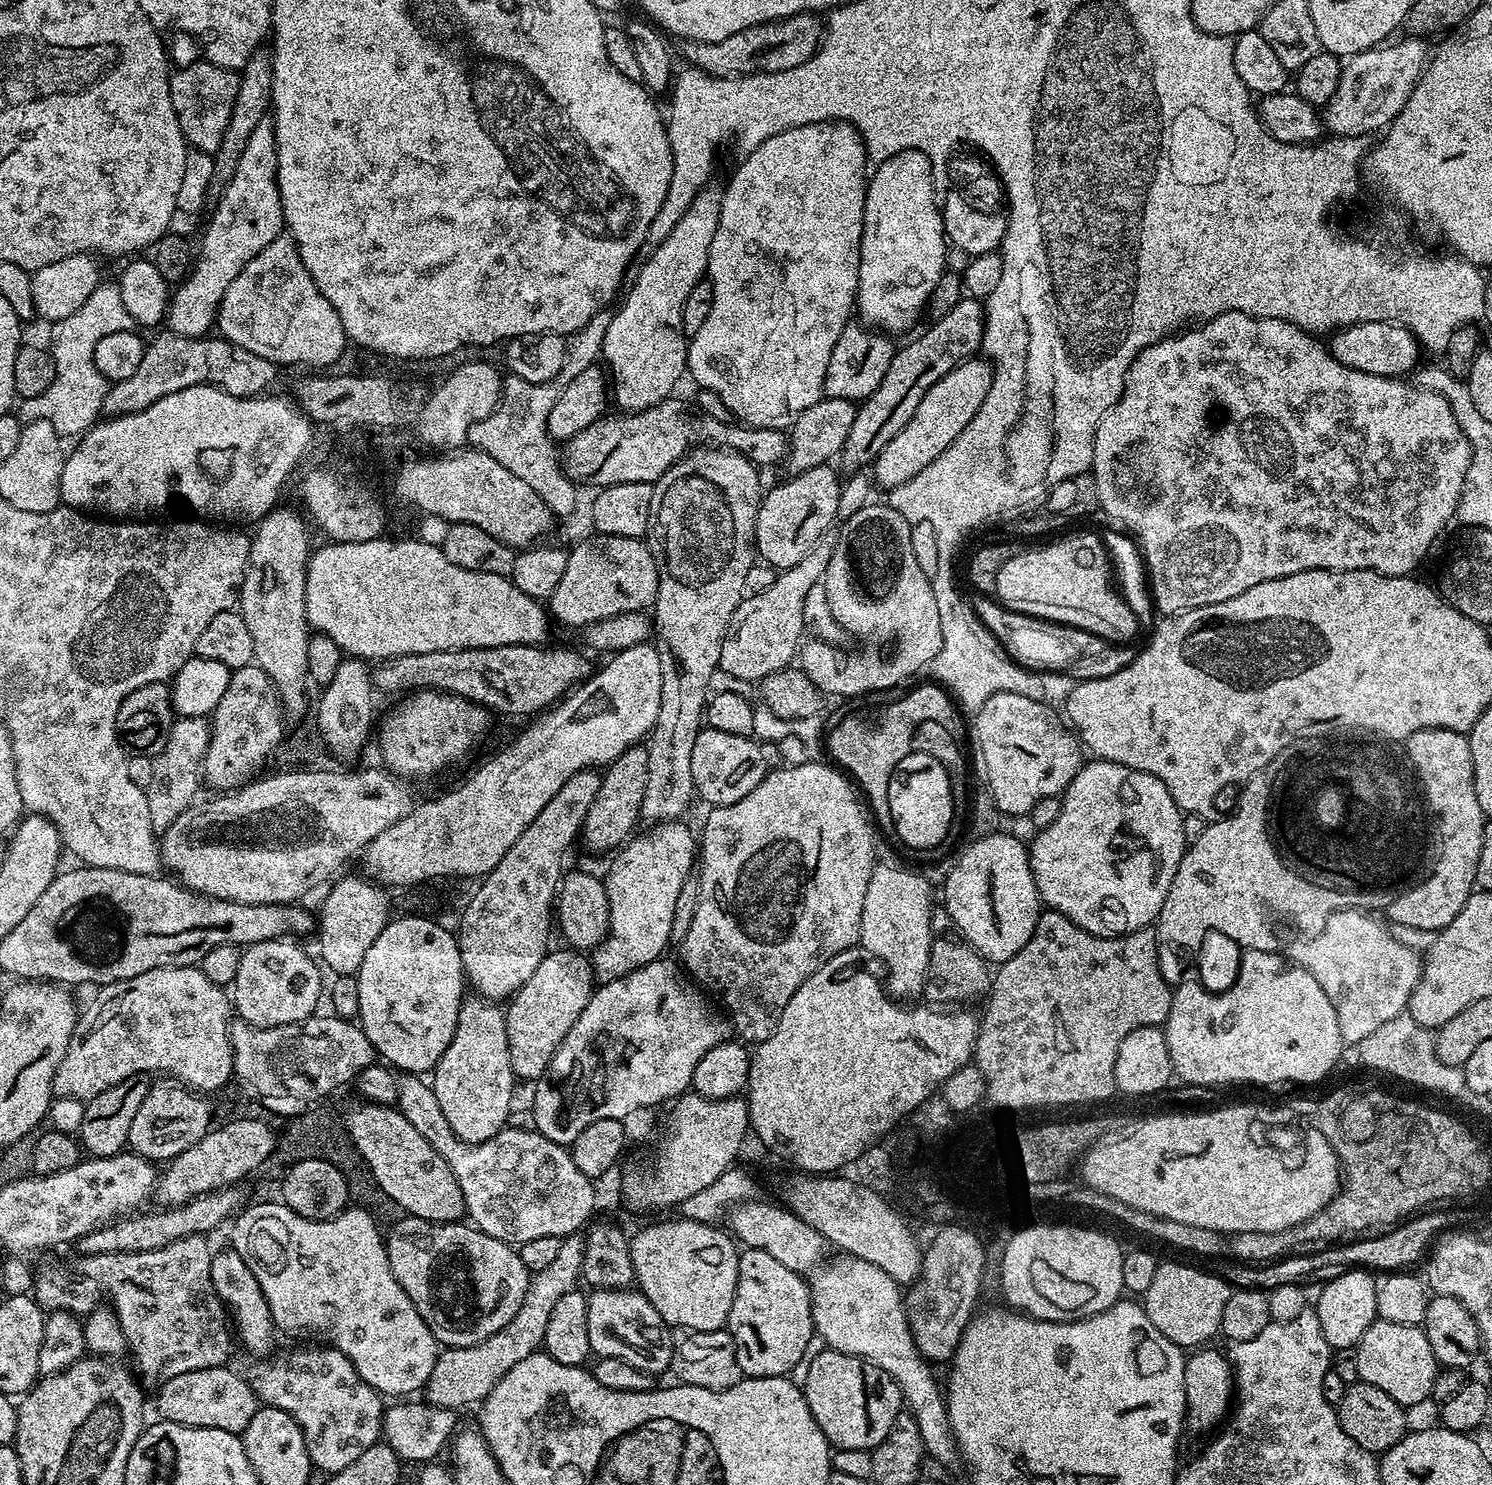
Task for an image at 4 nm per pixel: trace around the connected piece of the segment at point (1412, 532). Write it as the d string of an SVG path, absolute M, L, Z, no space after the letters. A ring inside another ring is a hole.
M1223 312L1215 316L1214 319L1205 320L1193 328L1196 328L1193 332L1181 331L1179 334L1165 336L1158 343L1146 346L1136 355L1128 371L1128 377L1124 380L1124 392L1120 395L1120 401L1102 417L1100 425L1096 427L1096 437L1094 438L1094 454L1092 455L1090 475L1096 479L1098 486L1099 511L1105 512L1110 519L1117 520L1116 524L1121 529L1127 530L1133 537L1138 538L1143 561L1146 565L1147 579L1150 581L1150 593L1155 611L1160 614L1175 614L1184 612L1187 608L1226 602L1226 598L1238 598L1238 594L1242 594L1242 590L1250 590L1250 586L1258 586L1258 582L1286 578L1290 574L1298 574L1302 570L1330 570L1331 572L1374 570L1383 576L1412 576L1415 573L1415 568L1420 564L1420 559L1431 550L1432 543L1439 538L1440 531L1457 515L1463 483L1466 480L1466 472L1470 468L1473 455L1471 442L1463 433L1462 428L1458 426L1458 419L1455 418L1446 398L1440 393L1417 387L1404 378L1366 374L1362 370L1354 370L1343 364L1338 358L1334 358L1323 343L1319 344L1316 341L1319 339L1313 333L1305 332L1304 329L1278 318L1247 316L1245 312Z

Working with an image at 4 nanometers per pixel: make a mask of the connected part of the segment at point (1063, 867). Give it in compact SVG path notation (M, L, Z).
M1095 758L1081 763L1078 774L1070 782L1070 786L1062 793L1060 813L1050 826L1039 829L1035 833L1032 844L1030 840L1030 868L1034 874L1036 889L1041 901L1051 911L1066 914L1070 922L1074 922L1082 930L1086 930L1092 936L1125 936L1136 932L1139 928L1149 927L1159 917L1162 910L1162 902L1166 902L1166 894L1170 890L1170 882L1174 882L1174 874L1178 874L1178 862L1182 862L1186 839L1184 840L1185 813L1180 811L1179 806L1170 798L1170 790L1158 778L1146 774L1142 770L1134 770L1130 766L1122 766L1118 762L1098 760Z

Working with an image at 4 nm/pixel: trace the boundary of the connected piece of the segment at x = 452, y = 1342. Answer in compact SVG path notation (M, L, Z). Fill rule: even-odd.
M417 1216L401 1218L386 1232L390 1270L398 1278L398 1286L406 1290L406 1298L414 1302L414 1310L422 1314L422 1322L430 1326L434 1338L450 1348L474 1346L502 1330L518 1314L526 1298L530 1273L522 1266L519 1251L513 1245L480 1231L468 1222L435 1224Z

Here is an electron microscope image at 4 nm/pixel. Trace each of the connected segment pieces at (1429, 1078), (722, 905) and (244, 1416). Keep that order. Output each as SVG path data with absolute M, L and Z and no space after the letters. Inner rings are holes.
M1407 1014L1390 1018L1390 1022L1382 1022L1378 1030L1366 1038L1358 1046L1360 1060L1368 1068L1376 1072L1385 1072L1396 1080L1405 1080L1416 1088L1429 1088L1432 1092L1441 1092L1444 1096L1456 1096L1465 1091L1464 1069L1442 1062L1434 1047L1434 1036L1431 1031Z
M809 762L779 766L780 768L773 767L764 775L762 782L758 782L758 786L754 786L754 790L746 794L746 798L730 806L713 807L709 811L712 813L704 820L704 837L700 836L698 840L698 875L700 877L698 910L694 910L694 922L690 925L686 938L678 946L681 956L679 959L682 961L685 973L705 993L711 994L722 1005L735 1035L752 1046L761 1044L766 1038L770 1038L770 1034L774 1034L778 1026L778 1018L782 1018L782 1010L786 1010L786 1002L790 1002L790 998L798 990L798 986L806 982L806 978L810 978L822 968L829 967L835 956L842 954L848 948L856 948L860 942L862 902L866 899L866 886L870 886L872 868L878 863L876 840L872 837L872 828L868 825L869 817L866 815L865 805L853 781L839 767L828 764Z
M225 1366L222 1368L207 1368L206 1370L190 1370L190 1374L178 1374L178 1378L170 1378L166 1383L159 1385L158 1391L160 1393L156 1396L156 1412L157 1417L160 1420L169 1420L175 1424L181 1424L182 1426L190 1426L191 1428L205 1428L206 1430L226 1430L227 1432L235 1432L242 1434L246 1430L246 1426L250 1426L250 1418L254 1418L256 1409L258 1407L258 1401L256 1398L256 1392L252 1389L251 1383L247 1379L244 1380L236 1372L231 1372L231 1367Z

